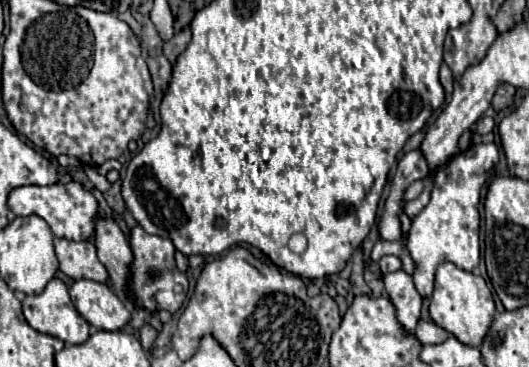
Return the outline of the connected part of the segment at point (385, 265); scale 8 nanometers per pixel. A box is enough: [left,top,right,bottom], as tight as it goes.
[378,256,400,274]

